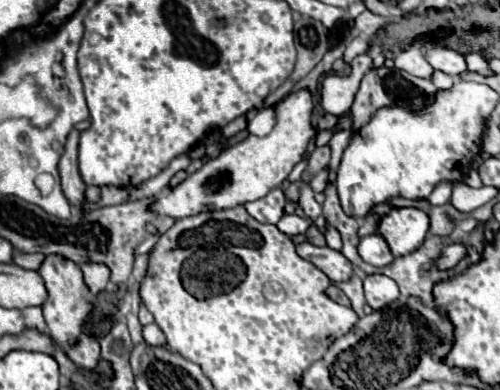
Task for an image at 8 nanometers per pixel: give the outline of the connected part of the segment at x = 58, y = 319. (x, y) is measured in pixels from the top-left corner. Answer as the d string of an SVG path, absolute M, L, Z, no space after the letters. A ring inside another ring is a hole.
M48 255L38 273L44 279L48 289L48 299L42 305L42 309L44 309L44 319L46 319L50 337L68 355L68 359L74 365L92 371L100 359L100 343L94 335L90 335L84 329L94 305L90 301L90 291L82 279L80 267L74 261L68 261L60 255Z

